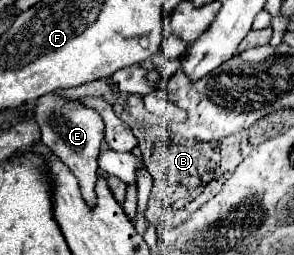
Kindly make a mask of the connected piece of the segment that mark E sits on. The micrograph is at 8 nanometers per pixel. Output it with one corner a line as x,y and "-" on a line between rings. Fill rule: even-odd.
59,91
47,93
35,101
33,111
35,121
41,125
41,141
59,157
65,161
65,165
71,169
71,173
79,181
79,189
83,193
83,199
89,205
95,205
95,179
97,179
97,157
101,151
101,139
103,139
103,121
95,109
83,105
81,99
65,99

